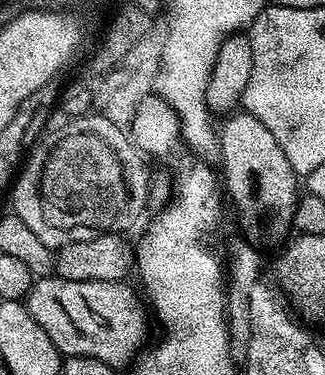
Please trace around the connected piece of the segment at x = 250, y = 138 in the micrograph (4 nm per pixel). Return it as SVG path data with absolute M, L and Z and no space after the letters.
M246 111L232 112L224 121L227 122L223 129L221 125L221 132L217 137L217 153L223 156L221 177L225 182L226 192L227 189L231 192L231 197L239 208L243 229L247 232L244 233L246 240L259 247L282 246L288 240L287 232L292 232L295 207L301 198L300 182L299 185L295 182L298 181L297 175L289 159L285 159L281 143L273 139L273 131L269 131L265 123Z

